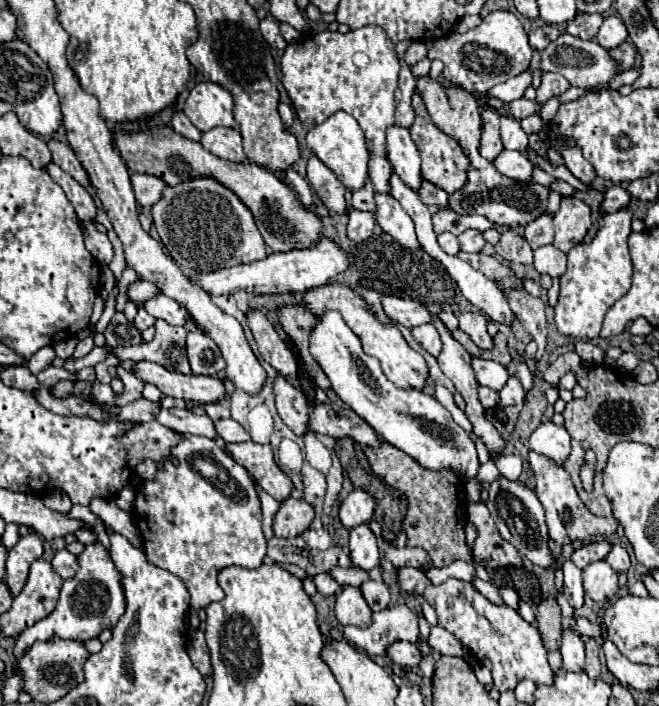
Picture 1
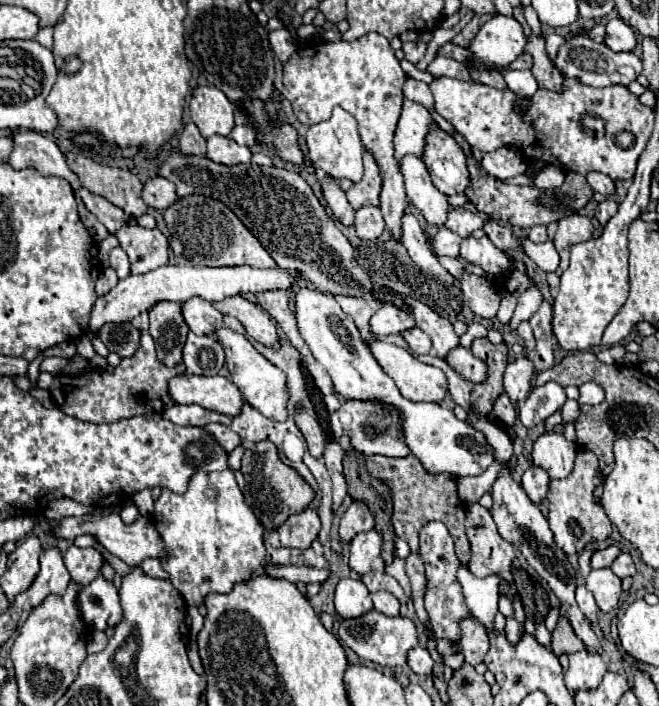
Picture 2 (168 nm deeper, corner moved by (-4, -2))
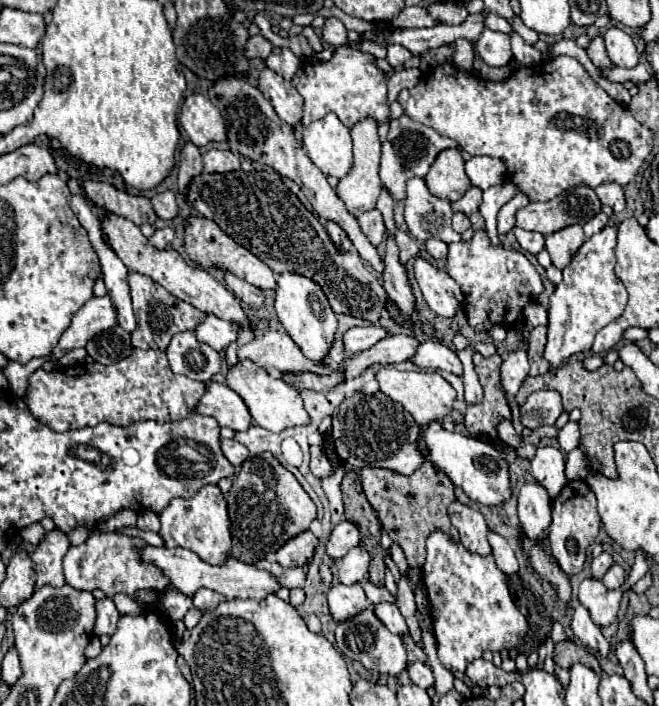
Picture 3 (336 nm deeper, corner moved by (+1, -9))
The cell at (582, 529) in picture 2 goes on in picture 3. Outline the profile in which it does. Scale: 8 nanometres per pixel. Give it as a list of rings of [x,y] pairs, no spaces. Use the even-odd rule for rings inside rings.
[[[573,481],[573,483],[565,485],[561,495],[553,501],[553,521],[551,521],[551,535],[549,535],[553,557],[557,559],[561,571],[567,573],[569,577],[577,575],[583,569],[587,547],[595,541],[595,537],[599,533],[599,525],[601,525],[595,493],[589,489],[581,495],[579,487],[587,487],[587,483]]]

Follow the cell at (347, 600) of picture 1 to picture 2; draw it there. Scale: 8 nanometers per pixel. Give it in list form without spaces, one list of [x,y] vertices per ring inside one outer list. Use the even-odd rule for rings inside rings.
[[[346,578],[340,580],[336,586],[334,606],[342,618],[358,618],[372,610],[372,598],[360,578],[358,580]]]

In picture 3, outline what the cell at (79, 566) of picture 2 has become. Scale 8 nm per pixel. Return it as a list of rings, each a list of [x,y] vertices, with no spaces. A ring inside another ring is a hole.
[[[93,531],[91,537],[81,543],[79,547],[71,547],[63,559],[63,569],[65,569],[65,579],[71,587],[81,589],[81,591],[95,591],[101,589],[109,599],[113,595],[123,593],[131,599],[135,599],[135,593],[145,589],[145,591],[155,591],[155,593],[165,593],[171,587],[169,577],[153,563],[147,563],[139,549],[145,547],[147,543],[139,537],[123,535],[117,531]]]

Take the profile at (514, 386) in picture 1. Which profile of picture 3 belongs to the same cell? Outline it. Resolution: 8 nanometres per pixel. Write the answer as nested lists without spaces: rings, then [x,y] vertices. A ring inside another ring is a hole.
[[[517,349],[513,351],[501,365],[501,381],[503,381],[503,389],[507,393],[507,397],[515,397],[523,379],[529,373],[529,361],[527,361],[527,351],[525,349]]]

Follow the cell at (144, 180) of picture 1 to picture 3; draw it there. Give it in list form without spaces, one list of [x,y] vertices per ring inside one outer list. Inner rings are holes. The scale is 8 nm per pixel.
[[[163,191],[163,193],[155,195],[155,197],[151,199],[151,203],[153,203],[155,213],[157,213],[161,219],[165,219],[165,221],[175,219],[177,213],[179,213],[179,207],[177,207],[177,201],[175,201],[175,193],[171,193],[171,191]]]

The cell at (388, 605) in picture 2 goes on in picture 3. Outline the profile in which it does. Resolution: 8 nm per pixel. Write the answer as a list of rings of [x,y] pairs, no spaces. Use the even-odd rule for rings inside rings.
[[[379,603],[375,609],[375,615],[387,625],[387,629],[391,633],[397,633],[397,635],[409,633],[409,627],[407,627],[407,623],[395,603]]]

